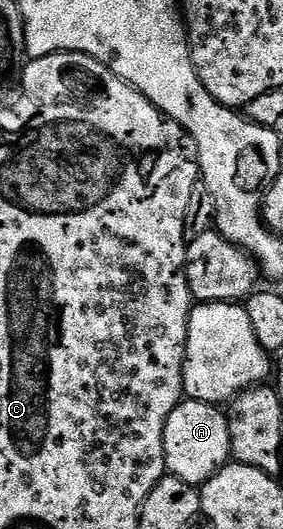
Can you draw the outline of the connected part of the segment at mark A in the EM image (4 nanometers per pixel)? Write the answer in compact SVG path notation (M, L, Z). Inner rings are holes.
M184 399L174 408L172 415L168 415L168 423L164 427L164 455L166 456L167 470L173 476L184 479L184 483L200 487L213 473L218 472L231 460L230 423L227 414L217 405Z

